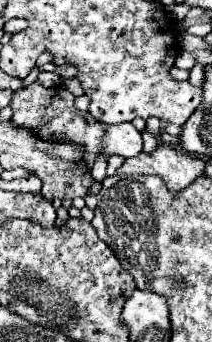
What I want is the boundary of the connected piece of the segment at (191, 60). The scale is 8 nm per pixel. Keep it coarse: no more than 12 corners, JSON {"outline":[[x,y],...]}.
{"outline":[[186,51],[176,56],[174,66],[191,70],[195,58]]}

